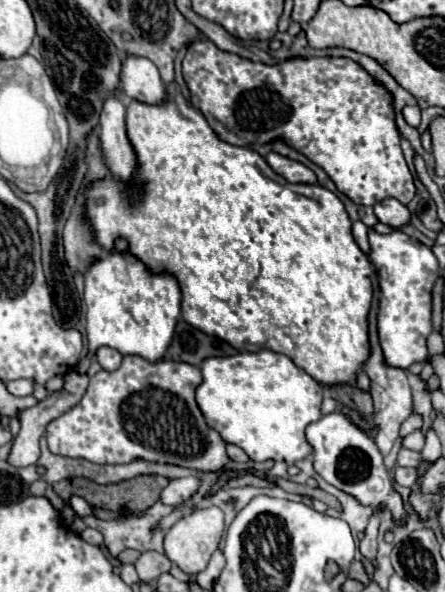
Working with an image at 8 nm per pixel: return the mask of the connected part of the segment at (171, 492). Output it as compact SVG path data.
M189 476L189 478L175 478L169 480L169 484L163 488L161 492L161 502L167 506L179 506L181 502L185 502L193 492L197 492L199 488L199 478L197 476Z

